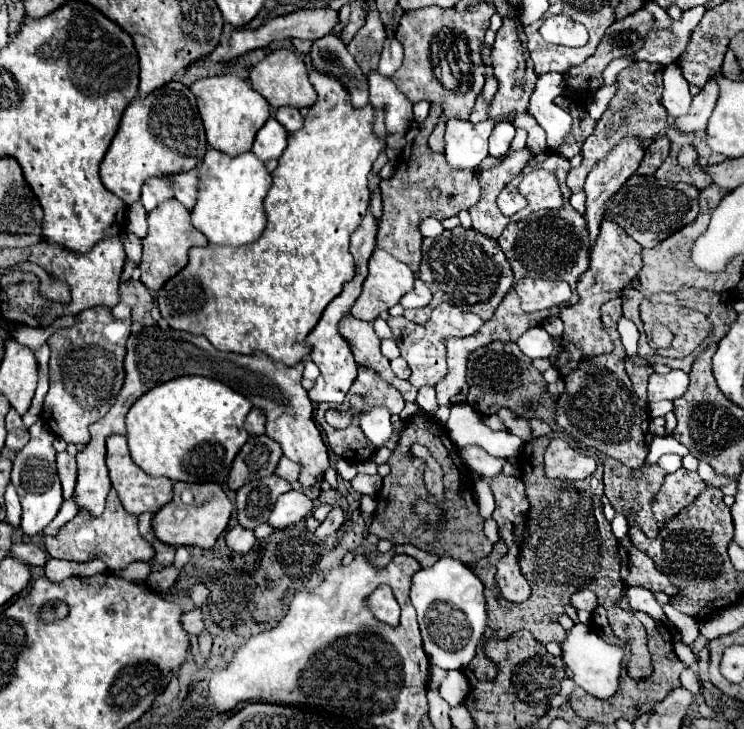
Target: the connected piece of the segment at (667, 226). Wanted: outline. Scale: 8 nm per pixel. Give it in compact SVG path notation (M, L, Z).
M634 174L624 188L608 200L604 218L620 224L620 228L624 228L624 232L642 248L654 248L698 216L698 194L700 192L690 184L672 184L668 180L658 180L656 176Z

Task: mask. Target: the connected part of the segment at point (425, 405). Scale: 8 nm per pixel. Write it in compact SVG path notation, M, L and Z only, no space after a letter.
M424 386L424 388L418 390L418 398L416 398L416 402L418 402L418 406L420 406L424 412L428 412L430 416L434 416L436 410L438 410L436 394L434 394L434 388L430 388L430 386Z

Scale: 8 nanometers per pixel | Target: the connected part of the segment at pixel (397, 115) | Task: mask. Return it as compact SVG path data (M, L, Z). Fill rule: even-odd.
M372 72L370 82L370 102L376 108L382 108L386 114L388 134L404 134L412 124L412 104L402 96L402 92L392 84L392 80Z

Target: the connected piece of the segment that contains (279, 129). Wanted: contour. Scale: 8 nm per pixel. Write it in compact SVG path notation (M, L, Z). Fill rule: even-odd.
M270 118L256 134L256 140L254 140L254 146L252 146L252 152L262 160L272 160L272 158L278 158L284 148L286 148L286 142L288 142L288 132L284 132L284 126L276 120L276 118Z

